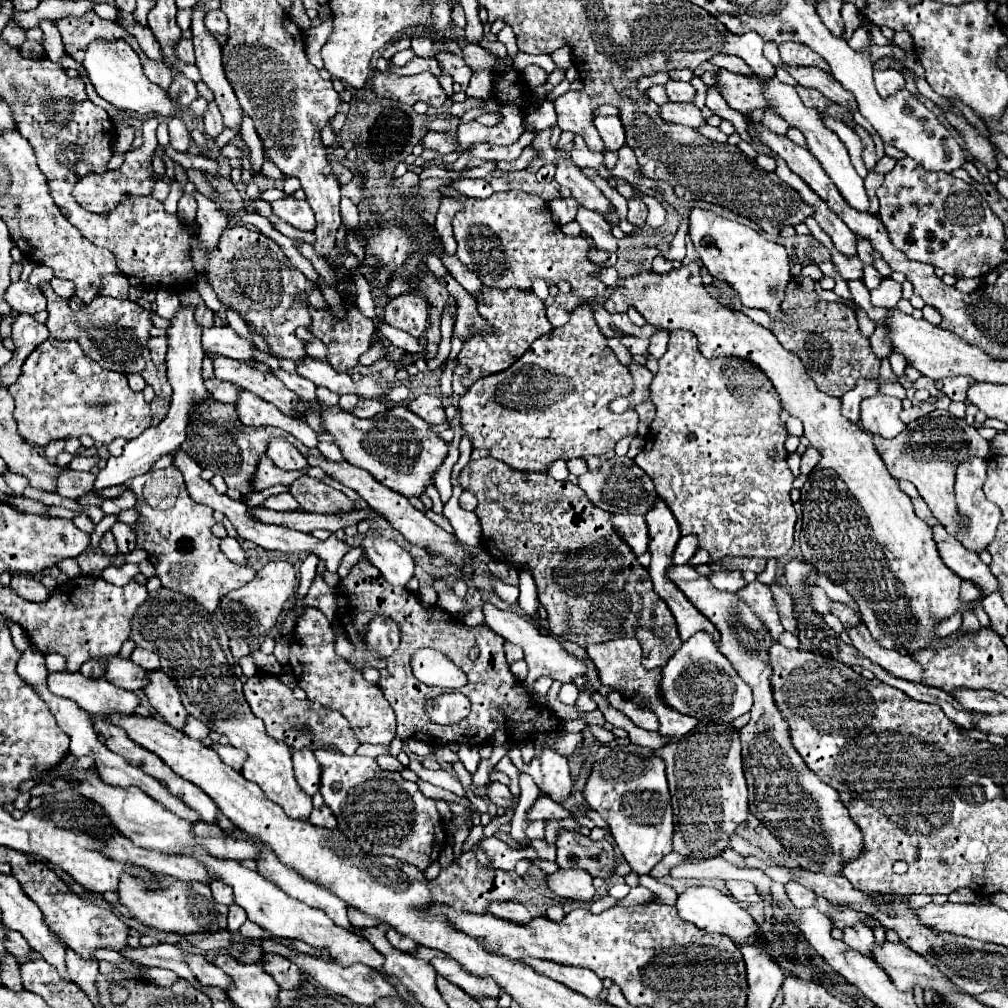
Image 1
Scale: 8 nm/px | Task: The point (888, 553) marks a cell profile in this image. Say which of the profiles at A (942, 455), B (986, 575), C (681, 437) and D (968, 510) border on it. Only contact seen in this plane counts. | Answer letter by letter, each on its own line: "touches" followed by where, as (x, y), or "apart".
A: touches (883, 460)
B: touches (941, 556)
C: touches (733, 357)
D: apart

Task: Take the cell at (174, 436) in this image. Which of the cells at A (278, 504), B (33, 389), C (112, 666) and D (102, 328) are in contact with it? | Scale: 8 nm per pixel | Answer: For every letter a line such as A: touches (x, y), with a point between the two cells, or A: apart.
A: apart
B: touches (139, 434)
C: apart
D: touches (168, 380)

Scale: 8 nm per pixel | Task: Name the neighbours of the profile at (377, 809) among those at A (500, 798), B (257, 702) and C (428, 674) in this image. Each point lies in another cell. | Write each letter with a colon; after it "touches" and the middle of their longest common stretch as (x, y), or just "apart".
A: apart
B: touches (336, 751)
C: apart

